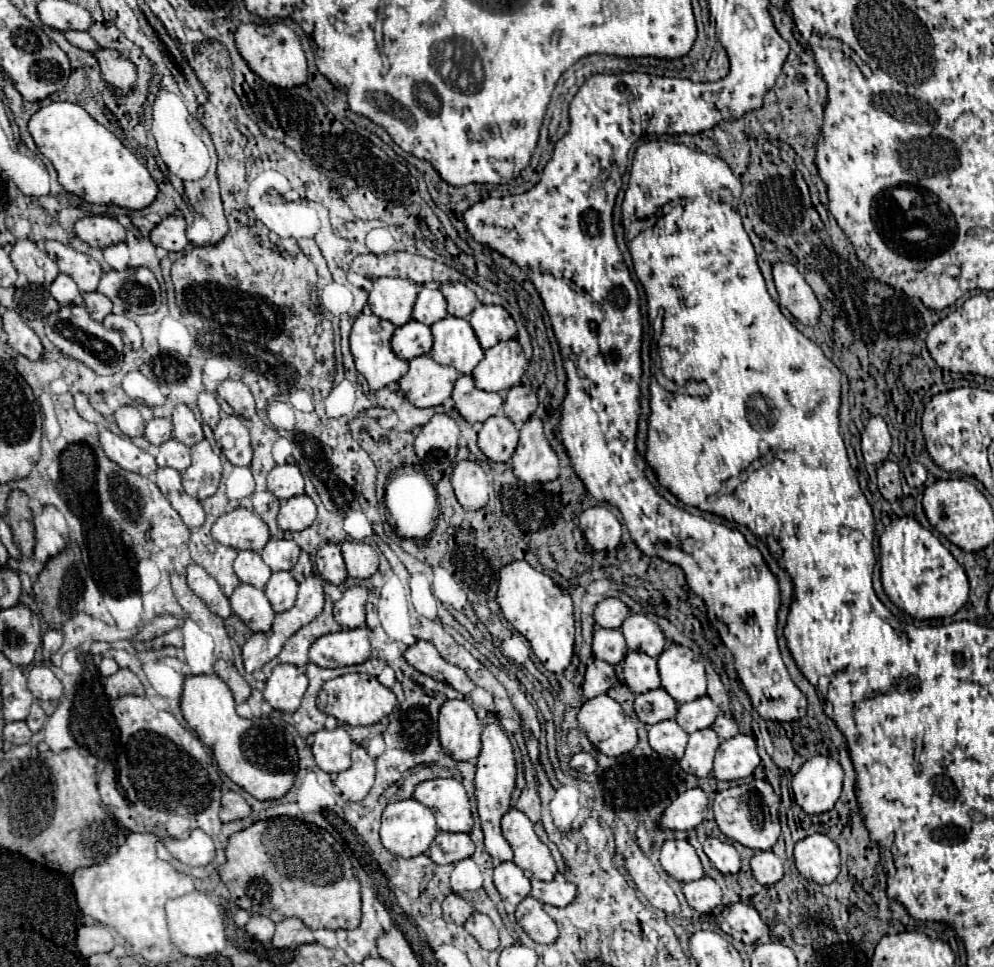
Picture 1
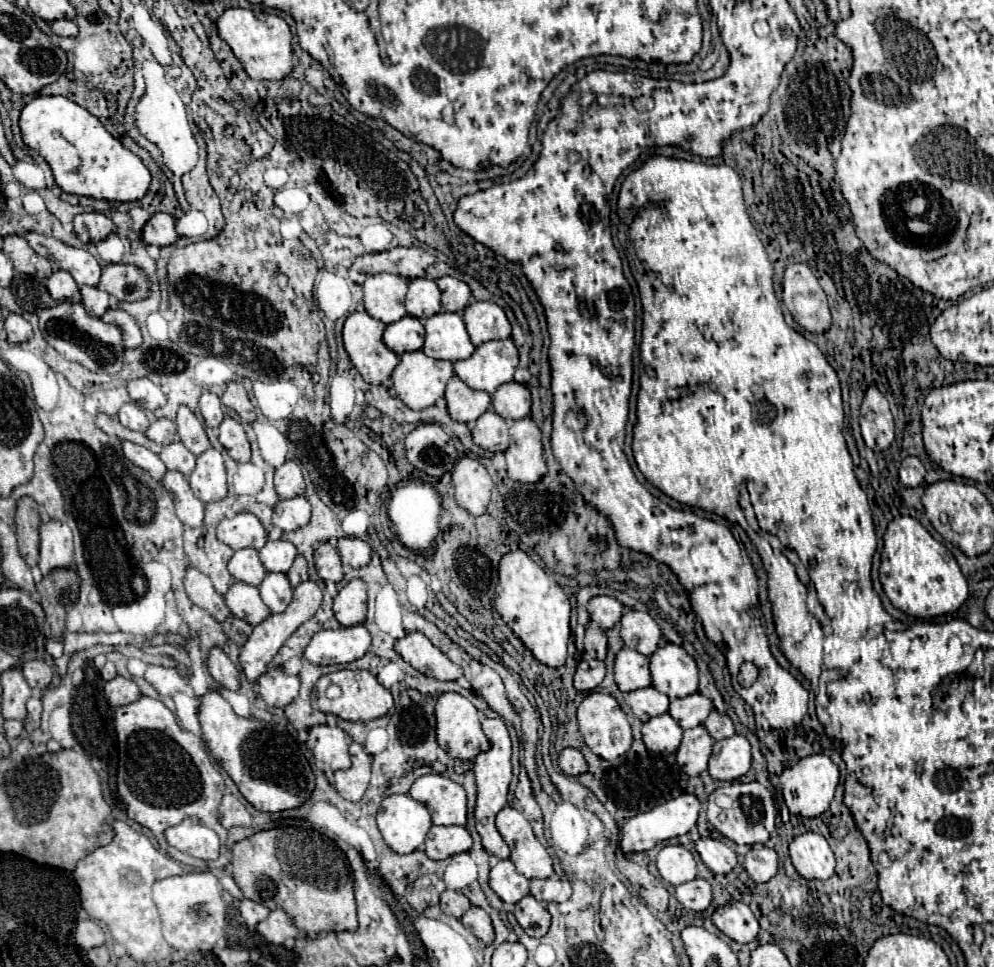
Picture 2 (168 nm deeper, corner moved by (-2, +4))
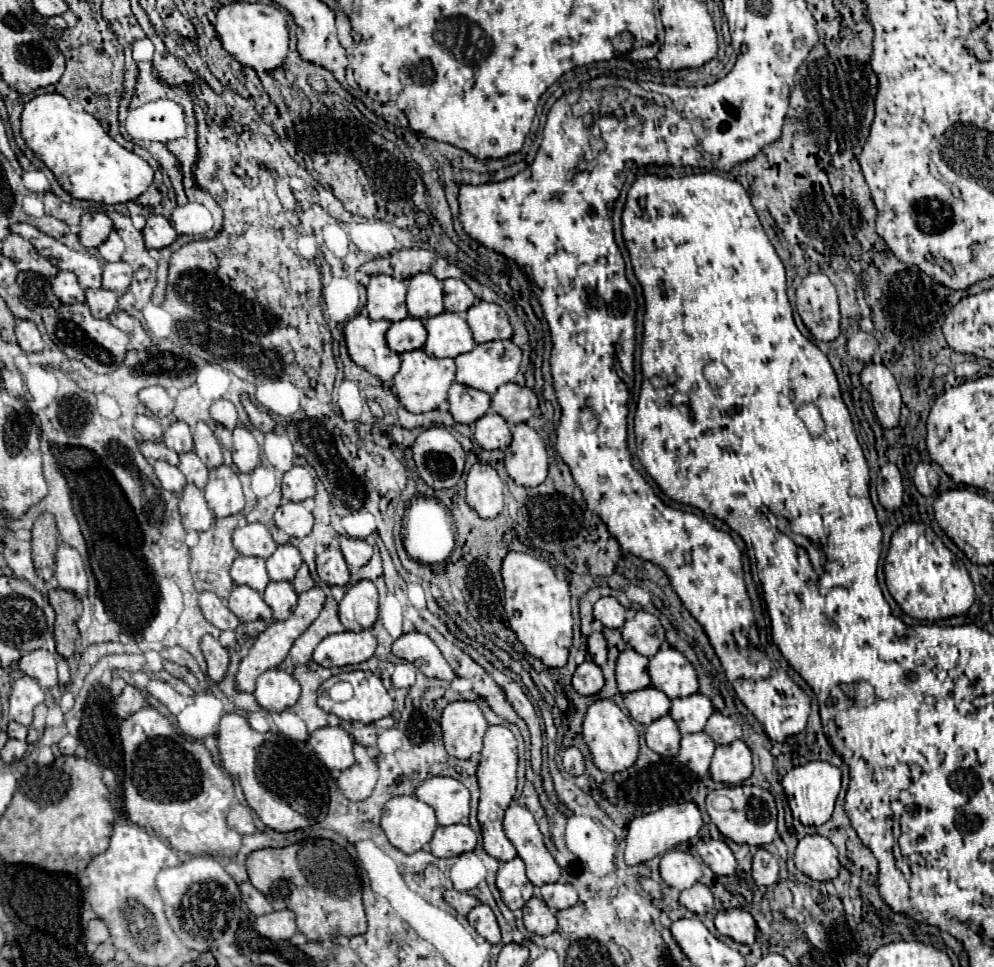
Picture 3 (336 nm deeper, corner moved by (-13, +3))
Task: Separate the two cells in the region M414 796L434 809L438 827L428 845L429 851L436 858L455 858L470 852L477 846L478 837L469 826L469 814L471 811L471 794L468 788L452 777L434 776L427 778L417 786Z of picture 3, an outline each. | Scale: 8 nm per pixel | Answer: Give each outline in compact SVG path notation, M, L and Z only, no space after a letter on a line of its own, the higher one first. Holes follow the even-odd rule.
M443 776L427 778L417 786L414 796L434 809L439 825L469 821L471 794L459 780Z
M469 823L438 825L428 845L436 858L455 858L477 846L478 837Z

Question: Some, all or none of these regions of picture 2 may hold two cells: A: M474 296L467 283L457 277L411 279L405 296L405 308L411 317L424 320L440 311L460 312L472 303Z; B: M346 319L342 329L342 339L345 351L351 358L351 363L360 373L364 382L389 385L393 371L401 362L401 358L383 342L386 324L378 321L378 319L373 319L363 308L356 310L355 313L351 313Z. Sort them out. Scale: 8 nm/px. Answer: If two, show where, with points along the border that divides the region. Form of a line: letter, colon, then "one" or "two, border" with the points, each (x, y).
A: two, border (436, 280), (440, 290), (442, 309)
B: one

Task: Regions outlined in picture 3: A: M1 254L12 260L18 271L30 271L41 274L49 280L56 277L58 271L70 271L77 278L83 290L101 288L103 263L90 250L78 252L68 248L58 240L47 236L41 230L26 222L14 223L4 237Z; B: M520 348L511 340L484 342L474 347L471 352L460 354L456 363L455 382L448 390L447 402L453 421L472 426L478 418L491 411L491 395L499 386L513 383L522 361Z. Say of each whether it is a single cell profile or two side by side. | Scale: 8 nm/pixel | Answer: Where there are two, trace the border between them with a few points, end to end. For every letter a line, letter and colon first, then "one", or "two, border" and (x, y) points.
A: two, border (9, 233), (18, 233), (27, 239), (39, 253), (59, 270)
B: two, border (455, 382), (481, 389), (490, 395)

